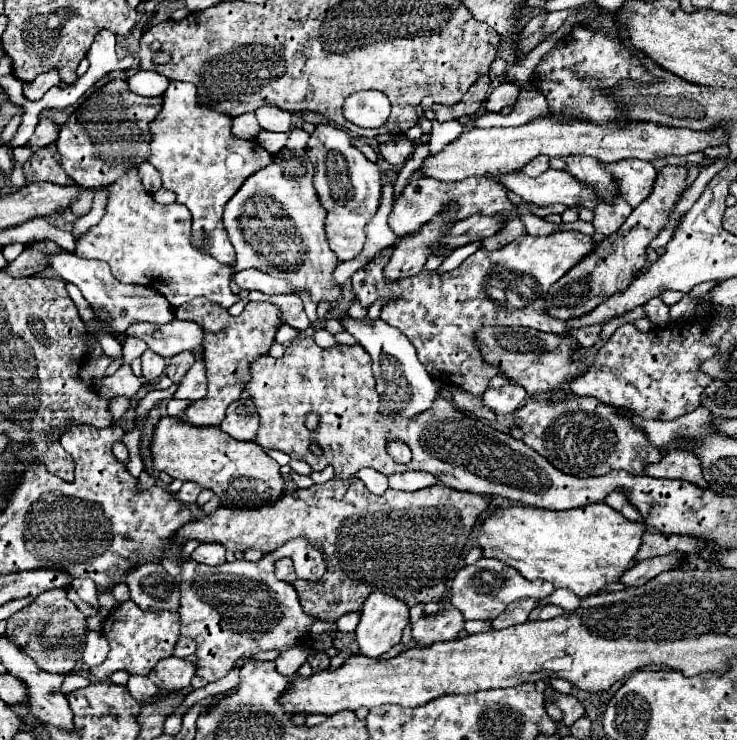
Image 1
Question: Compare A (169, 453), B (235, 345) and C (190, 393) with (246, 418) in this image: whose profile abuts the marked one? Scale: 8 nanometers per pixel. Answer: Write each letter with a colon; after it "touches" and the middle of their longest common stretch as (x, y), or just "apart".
A: touches (233, 437)
B: touches (227, 409)
C: apart

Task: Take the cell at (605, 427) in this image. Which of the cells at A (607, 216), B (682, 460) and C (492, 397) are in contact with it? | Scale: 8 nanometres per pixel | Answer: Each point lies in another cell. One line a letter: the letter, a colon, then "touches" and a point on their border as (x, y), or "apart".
A: apart
B: touches (652, 462)
C: touches (520, 405)

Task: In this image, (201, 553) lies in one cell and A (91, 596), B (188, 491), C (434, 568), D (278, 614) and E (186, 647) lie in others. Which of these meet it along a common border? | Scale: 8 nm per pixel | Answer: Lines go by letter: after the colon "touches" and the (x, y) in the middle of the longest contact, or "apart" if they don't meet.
A: apart
B: apart
C: touches (215, 541)
D: touches (206, 564)
E: apart

